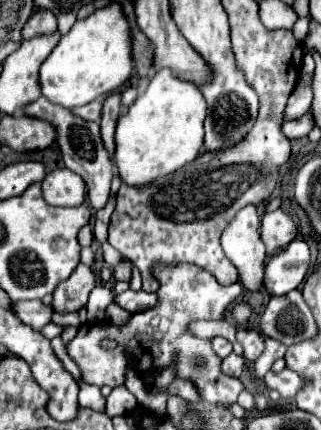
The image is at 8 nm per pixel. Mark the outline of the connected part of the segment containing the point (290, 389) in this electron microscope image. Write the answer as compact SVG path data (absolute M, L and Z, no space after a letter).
M285 367L275 375L269 371L265 375L265 383L268 388L278 391L284 399L292 399L298 393L298 389L302 387L304 381L294 371L290 371L288 367Z

